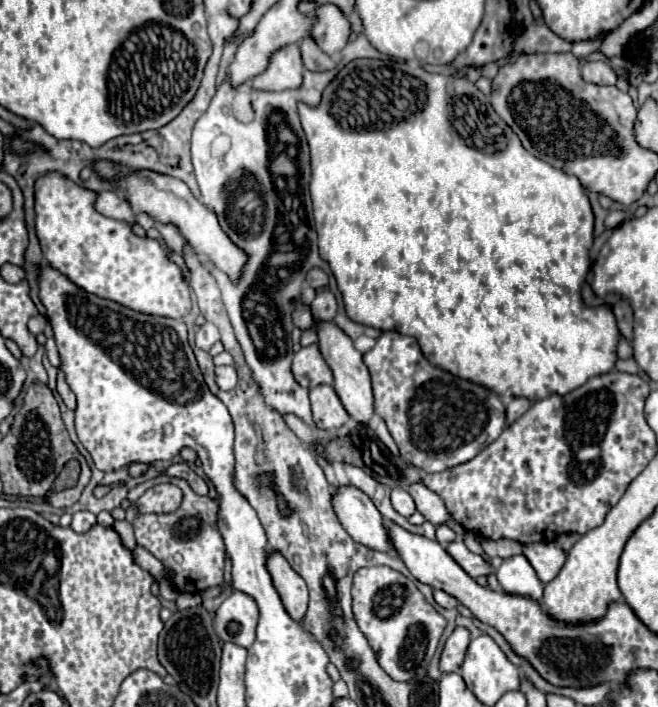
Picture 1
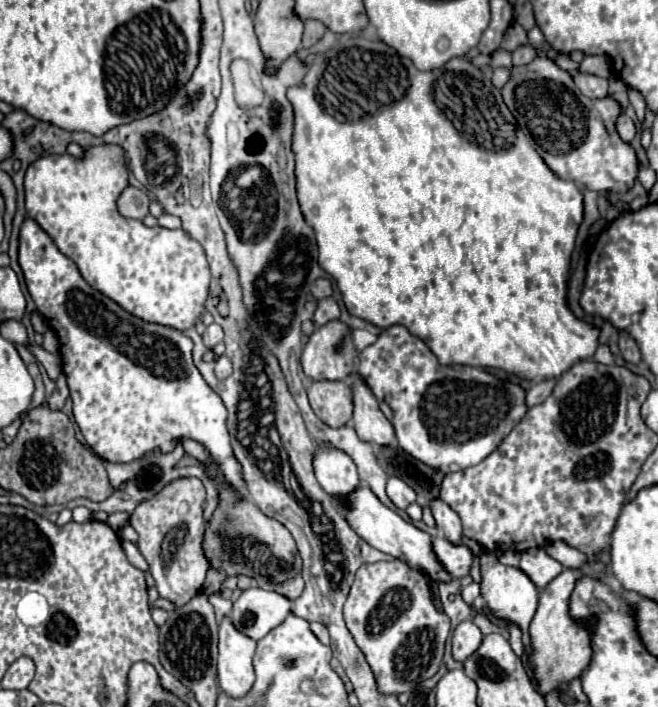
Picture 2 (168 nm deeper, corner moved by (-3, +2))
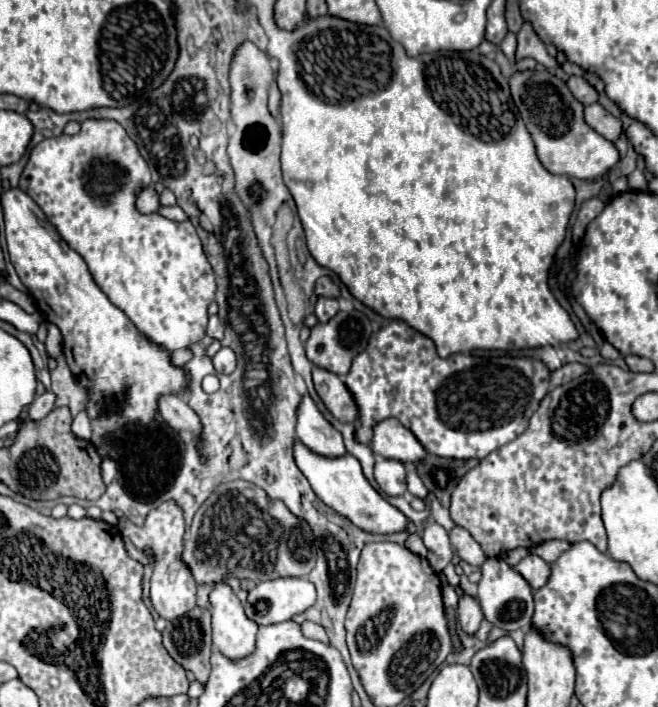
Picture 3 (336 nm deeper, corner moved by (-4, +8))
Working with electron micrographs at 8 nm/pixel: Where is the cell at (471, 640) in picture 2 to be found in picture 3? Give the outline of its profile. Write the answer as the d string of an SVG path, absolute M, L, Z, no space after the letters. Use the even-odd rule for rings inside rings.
M463 594L463 596L459 598L457 618L459 618L461 628L463 628L467 634L475 634L477 628L479 628L479 624L481 624L481 620L483 620L483 612L481 612L481 606L479 606L477 598Z

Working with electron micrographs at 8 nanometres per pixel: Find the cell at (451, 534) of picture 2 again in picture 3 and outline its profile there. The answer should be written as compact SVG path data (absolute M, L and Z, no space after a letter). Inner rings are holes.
M455 526L455 528L449 532L449 538L451 538L453 550L455 550L455 552L459 554L459 558L465 560L467 564L471 564L471 566L481 566L481 564L485 562L487 556L483 554L481 546L473 540L473 536L471 536L467 530Z

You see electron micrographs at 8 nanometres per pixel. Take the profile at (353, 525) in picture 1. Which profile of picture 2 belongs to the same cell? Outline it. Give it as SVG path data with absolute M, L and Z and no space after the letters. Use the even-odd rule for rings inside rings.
M322 446L314 454L314 472L320 486L336 500L344 500L360 486L356 464L348 454L332 446Z

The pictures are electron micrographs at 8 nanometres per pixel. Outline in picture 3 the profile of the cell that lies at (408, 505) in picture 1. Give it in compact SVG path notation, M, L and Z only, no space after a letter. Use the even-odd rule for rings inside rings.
M377 458L375 468L373 468L373 476L375 476L375 482L379 484L379 488L389 496L403 496L407 490L405 466L395 460Z

